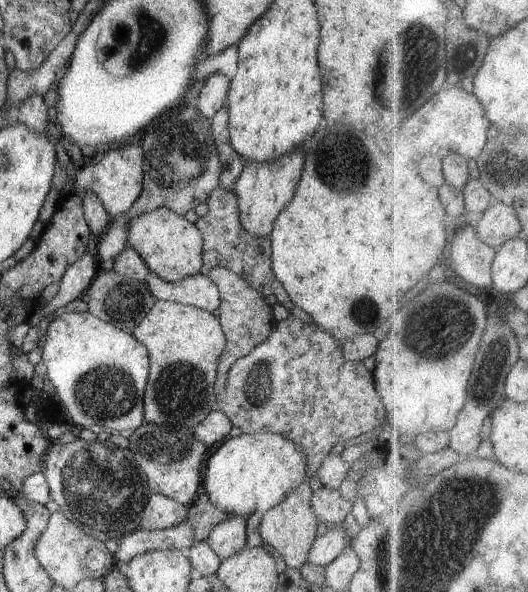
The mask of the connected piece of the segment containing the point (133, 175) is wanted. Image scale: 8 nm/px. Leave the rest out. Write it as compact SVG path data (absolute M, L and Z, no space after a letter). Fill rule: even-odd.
M138 144L112 146L95 163L80 165L75 172L73 182L78 190L94 193L113 221L118 216L122 216L142 192L144 174L142 160L144 160L144 154Z

